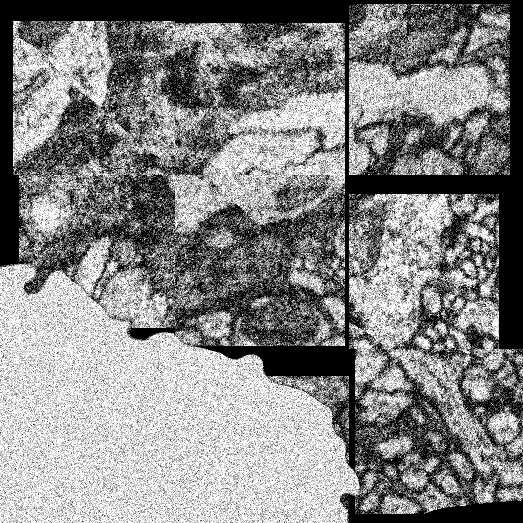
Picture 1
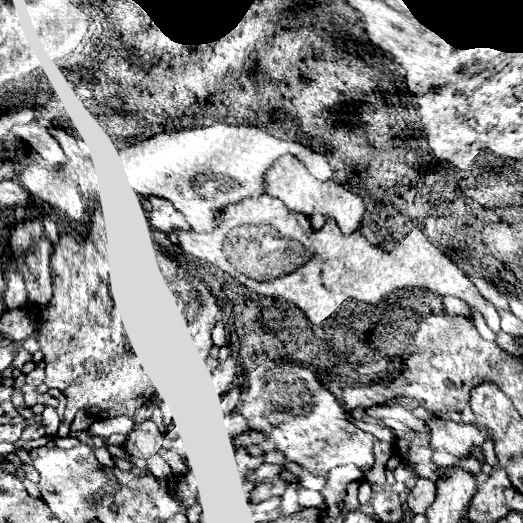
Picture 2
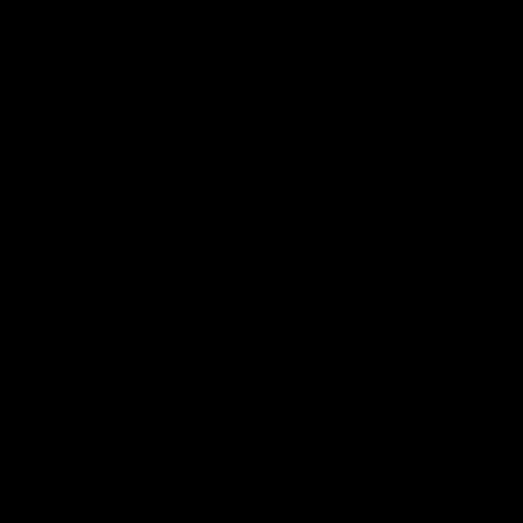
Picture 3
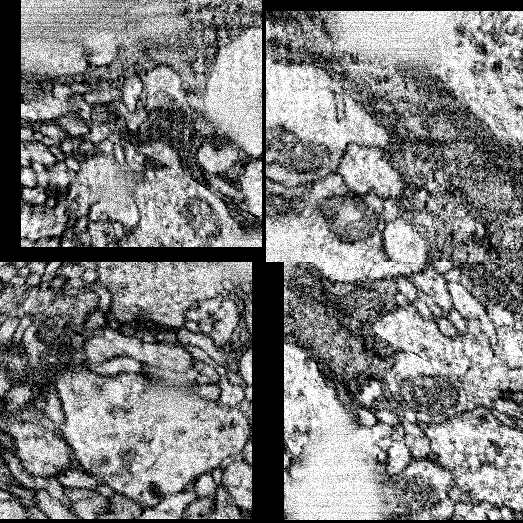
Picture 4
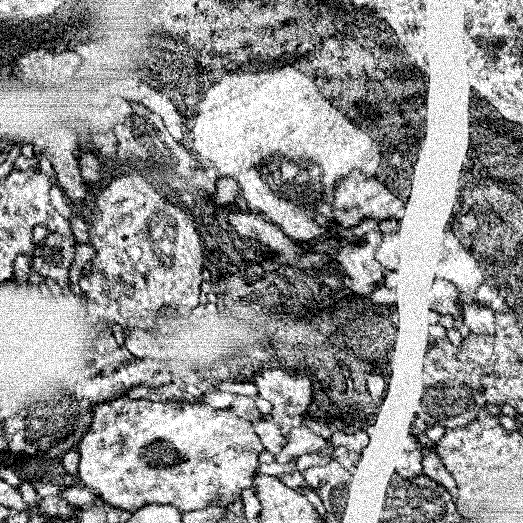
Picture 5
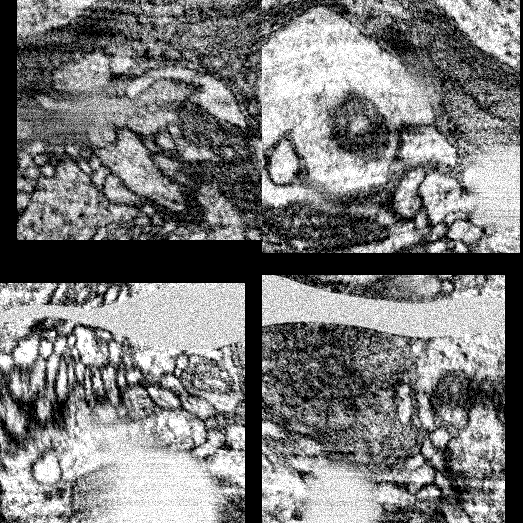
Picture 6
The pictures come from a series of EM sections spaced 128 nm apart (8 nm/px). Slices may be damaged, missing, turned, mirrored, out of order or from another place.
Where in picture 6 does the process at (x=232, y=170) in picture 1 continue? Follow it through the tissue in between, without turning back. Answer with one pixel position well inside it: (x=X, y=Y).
(x=419, y=145)

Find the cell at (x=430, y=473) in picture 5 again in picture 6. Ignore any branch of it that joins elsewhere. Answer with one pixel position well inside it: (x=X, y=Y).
(x=455, y=517)

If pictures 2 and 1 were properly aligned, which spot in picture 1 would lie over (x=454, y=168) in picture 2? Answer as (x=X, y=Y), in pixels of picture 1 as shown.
(x=42, y=142)

